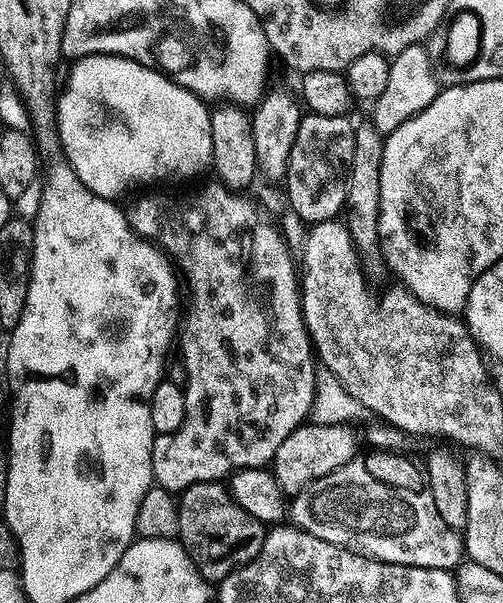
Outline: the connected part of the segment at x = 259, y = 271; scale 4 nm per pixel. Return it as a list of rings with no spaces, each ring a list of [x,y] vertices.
[[[212,183],[212,185],[207,185],[204,189],[199,189],[196,193],[191,193],[188,197],[183,197],[180,201],[171,201],[171,197],[167,193],[147,193],[144,197],[139,197],[135,202],[132,203],[131,209],[126,210],[127,222],[131,224],[132,229],[136,233],[142,235],[144,238],[150,239],[158,248],[162,249],[164,254],[168,258],[174,259],[177,262],[179,260],[179,265],[181,268],[187,272],[187,279],[191,283],[191,311],[187,315],[187,327],[182,328],[181,331],[181,341],[183,337],[183,369],[187,372],[187,381],[185,380],[185,388],[183,394],[185,395],[185,423],[177,431],[172,433],[161,433],[158,434],[153,443],[153,455],[151,456],[151,476],[153,478],[154,484],[159,485],[163,489],[168,489],[170,493],[179,495],[182,494],[183,490],[193,487],[197,483],[205,483],[206,481],[218,481],[222,482],[224,479],[230,478],[231,474],[241,470],[241,469],[262,469],[264,467],[270,466],[275,460],[275,452],[277,447],[281,447],[281,443],[285,443],[285,439],[290,433],[292,433],[297,426],[304,424],[311,416],[311,407],[315,403],[315,386],[317,384],[317,357],[313,352],[313,346],[311,343],[311,336],[307,333],[307,324],[303,321],[303,302],[301,300],[301,281],[297,276],[297,265],[291,262],[291,253],[287,250],[287,245],[283,242],[283,237],[270,225],[269,222],[263,221],[265,219],[264,214],[260,212],[258,208],[254,205],[250,205],[246,201],[246,196],[240,195],[238,192],[226,189],[224,185],[218,183]]]

